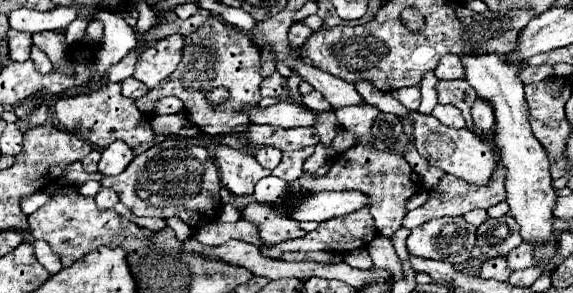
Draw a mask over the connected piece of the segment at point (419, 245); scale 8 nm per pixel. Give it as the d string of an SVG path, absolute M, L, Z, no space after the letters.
M435 218L411 230L407 252L419 258L461 264L471 258L477 228L465 218Z

